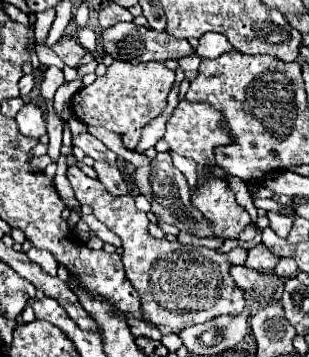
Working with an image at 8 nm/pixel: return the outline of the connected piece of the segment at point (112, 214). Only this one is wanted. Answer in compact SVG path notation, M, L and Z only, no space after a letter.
M69 167L67 179L73 185L77 201L81 205L89 205L93 209L93 215L121 237L125 275L141 295L143 321L185 329L219 315L243 311L243 291L229 275L233 263L225 253L211 251L207 247L181 245L179 241L153 239L147 231L149 219L135 207L131 195L115 197L107 193L103 183L87 177L79 167Z

